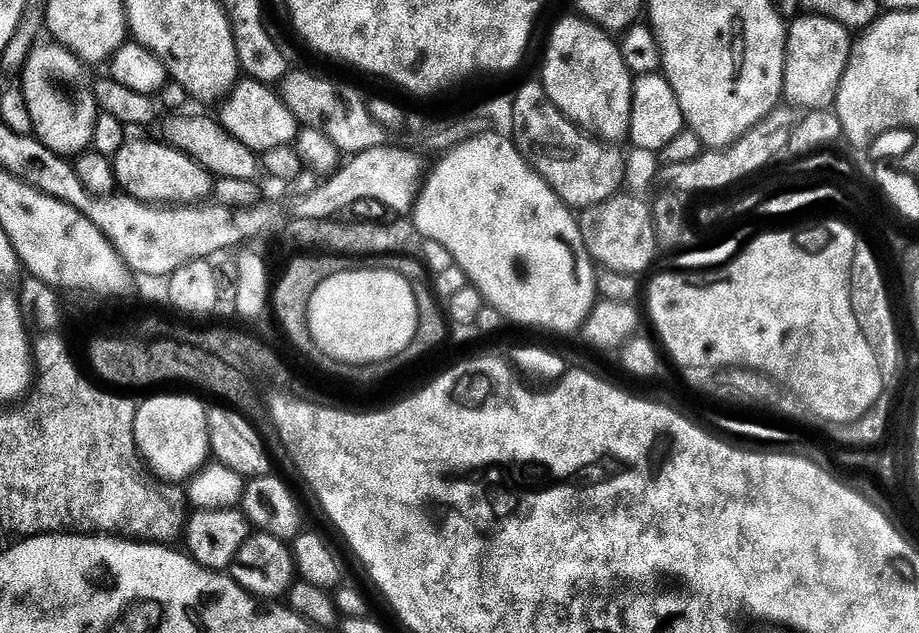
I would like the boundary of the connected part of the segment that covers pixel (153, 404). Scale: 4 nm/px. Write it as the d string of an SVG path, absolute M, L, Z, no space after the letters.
M152 396L149 400L139 401L132 434L139 459L155 479L180 486L209 463L207 413L206 404L192 396Z

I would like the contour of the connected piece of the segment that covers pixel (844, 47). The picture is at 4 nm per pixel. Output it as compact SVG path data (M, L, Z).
M801 15L801 20L796 20L786 32L784 45L784 86L782 96L785 101L789 100L799 110L828 110L836 103L836 92L840 89L840 79L844 76L844 67L848 64L848 56L852 52L854 43L849 29L844 28L838 22L830 18Z

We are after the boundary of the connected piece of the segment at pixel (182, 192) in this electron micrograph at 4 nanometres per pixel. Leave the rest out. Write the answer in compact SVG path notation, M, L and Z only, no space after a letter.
M125 139L122 150L118 150L118 154L114 158L117 185L131 199L156 206L196 206L201 202L207 201L204 199L207 198L208 192L210 196L214 188L214 180L210 173L198 161L191 160L180 149L173 148L167 142L159 143L155 144L152 140Z

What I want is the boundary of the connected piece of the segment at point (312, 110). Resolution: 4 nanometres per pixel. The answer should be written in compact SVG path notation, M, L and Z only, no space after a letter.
M292 70L279 81L278 95L294 114L297 125L326 134L341 154L353 157L371 148L385 147L386 130L370 114L365 97L360 97L359 90L348 84L335 84L324 76Z

